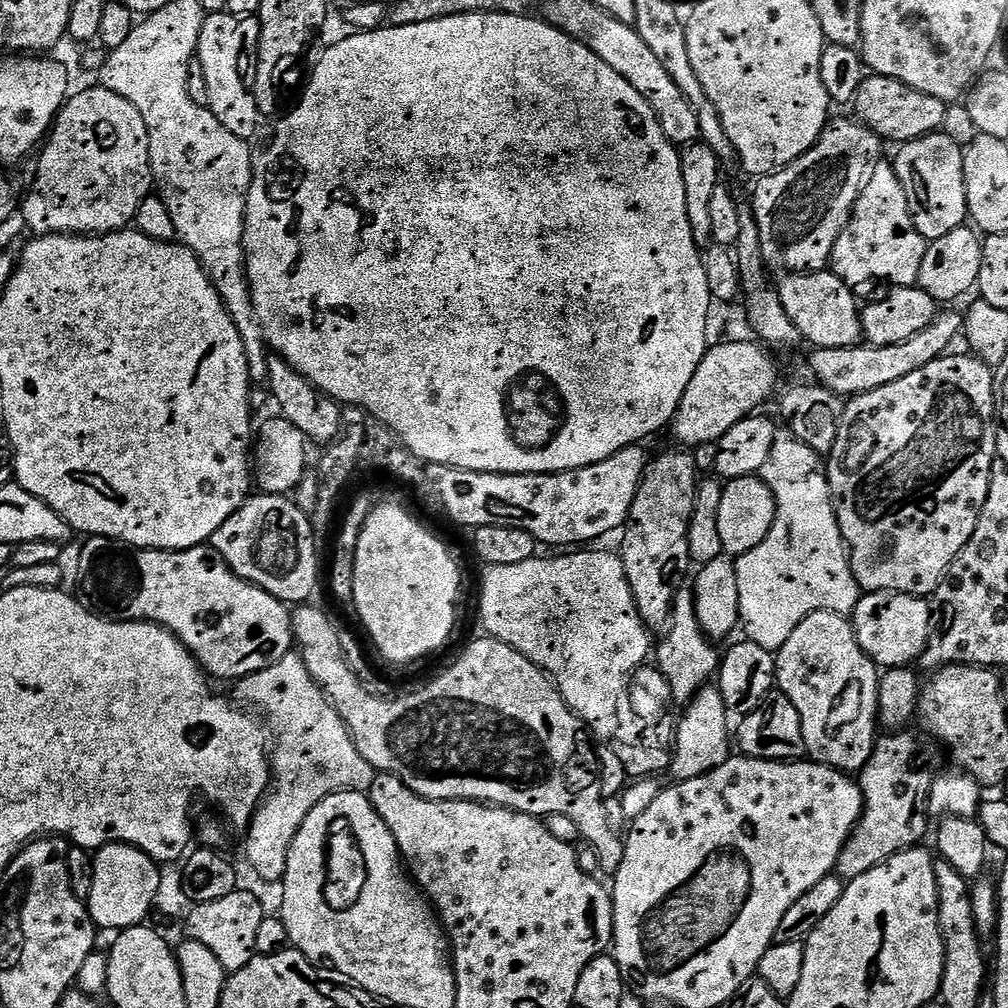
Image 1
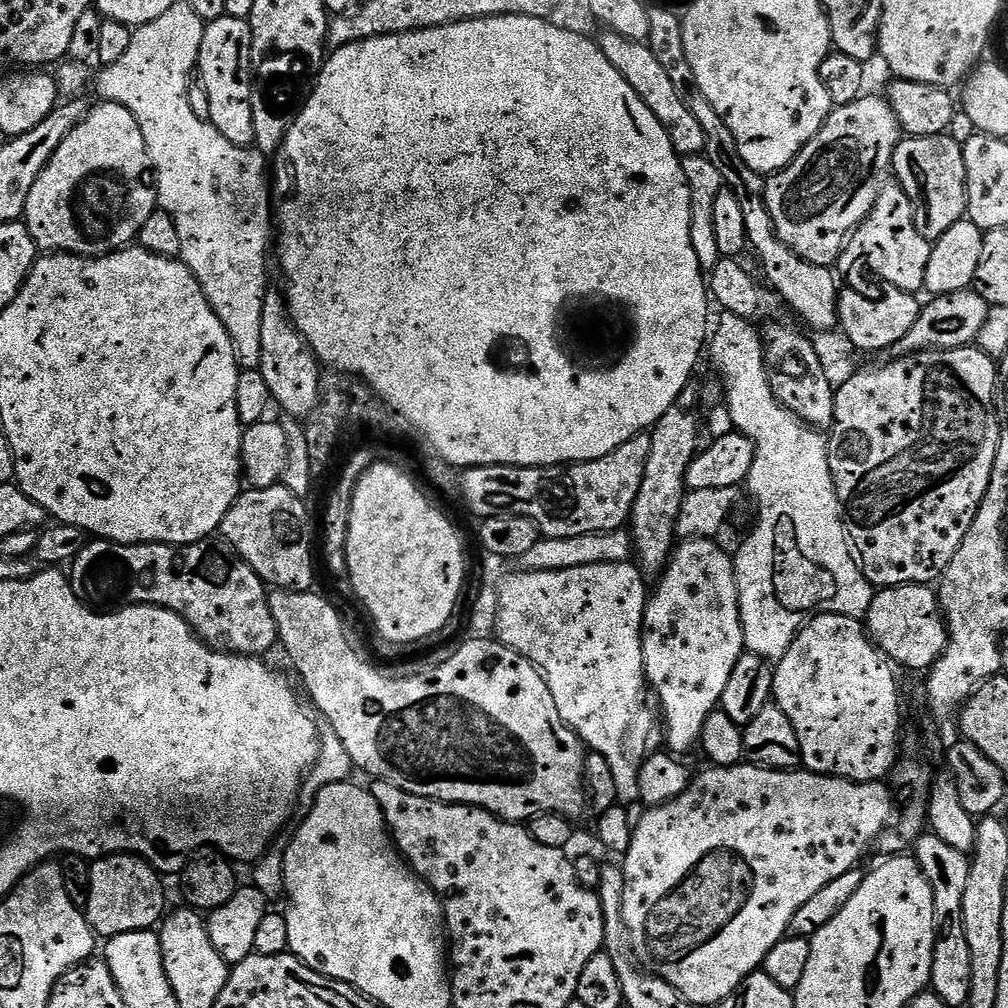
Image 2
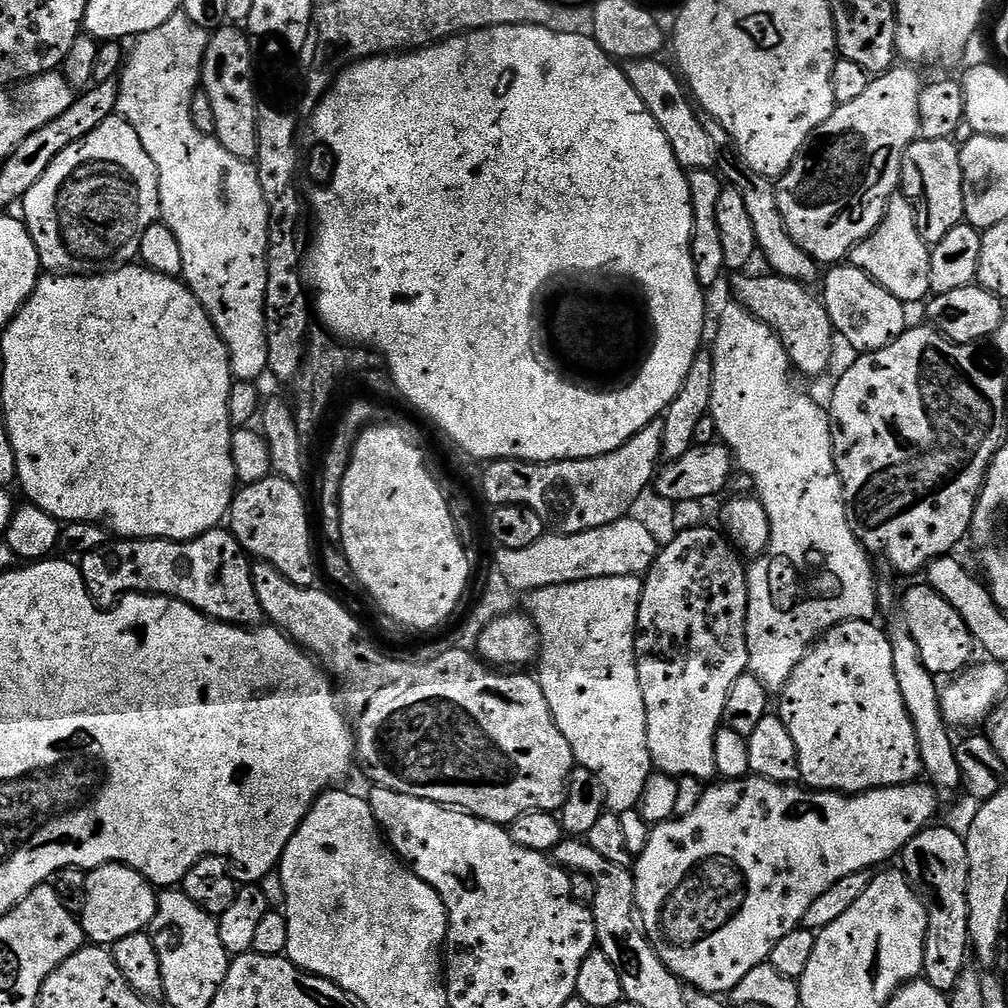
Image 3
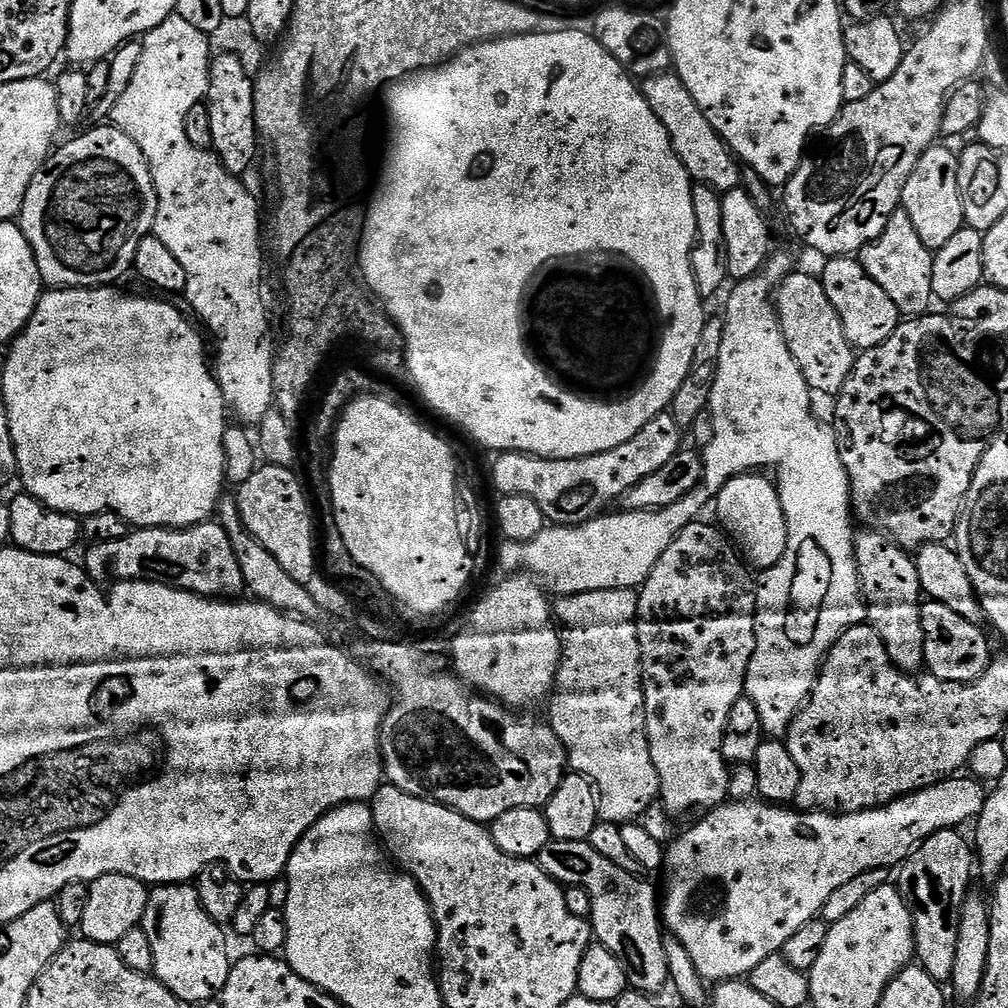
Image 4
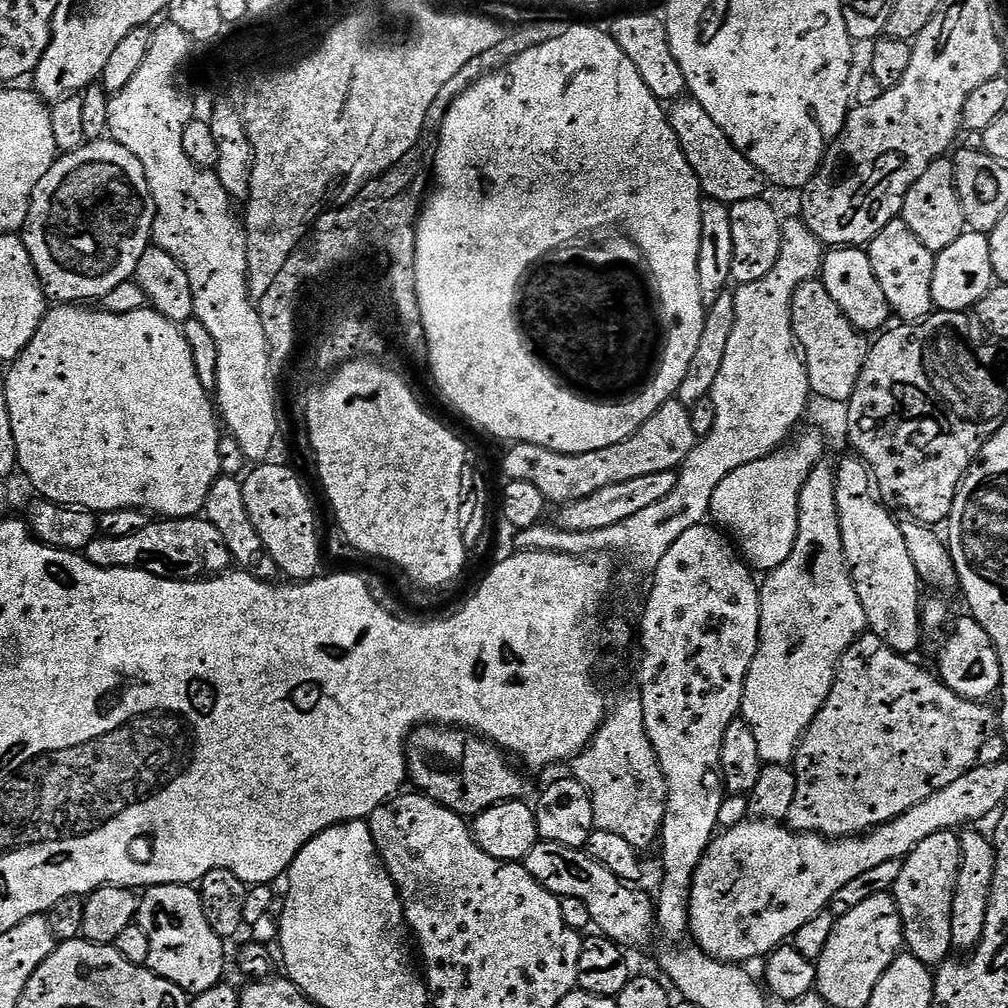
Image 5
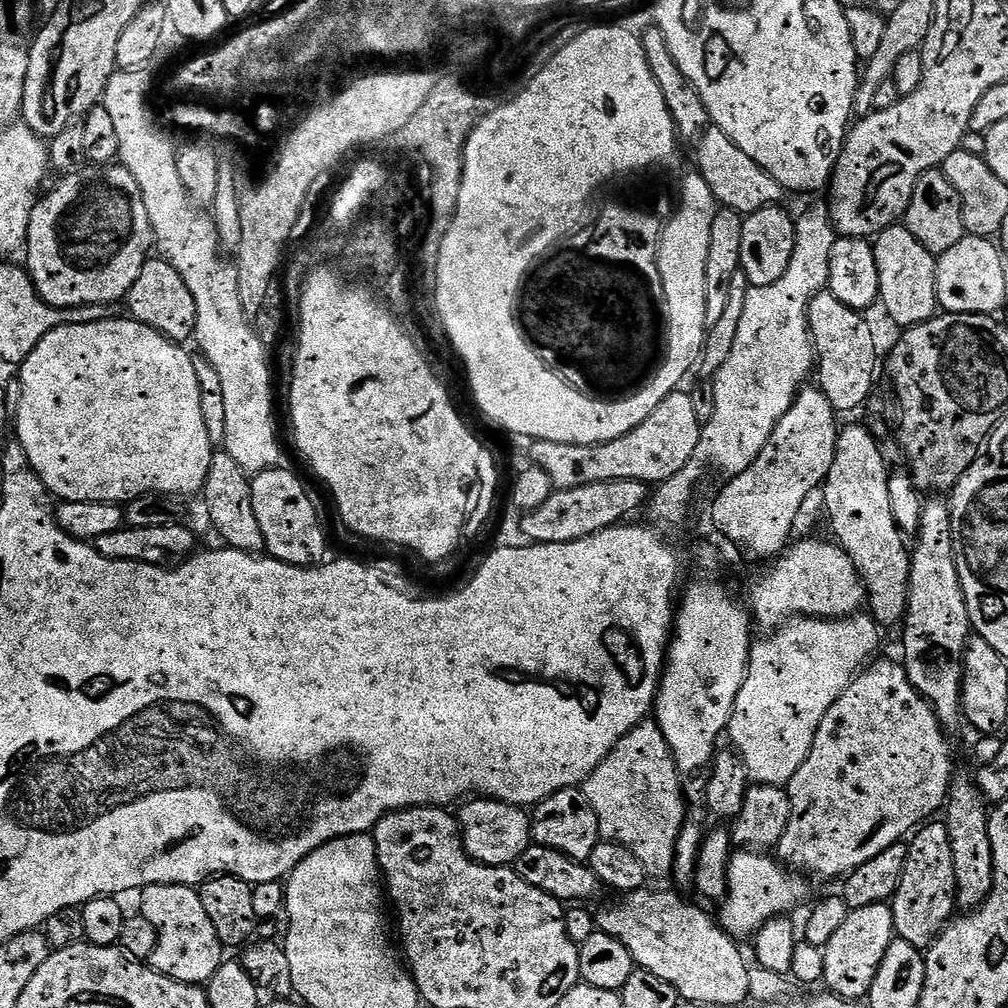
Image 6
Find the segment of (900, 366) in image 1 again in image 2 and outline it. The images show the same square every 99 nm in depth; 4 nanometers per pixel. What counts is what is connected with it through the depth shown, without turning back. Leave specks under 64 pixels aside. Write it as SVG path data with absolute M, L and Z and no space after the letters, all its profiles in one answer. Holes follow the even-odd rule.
M963 288L954 294L942 294L941 296L932 296L929 304L925 303L918 314L918 322L914 322L914 330L906 334L906 338L901 338L899 342L894 342L890 350L893 357L914 356L917 352L931 352L941 348L966 348L979 338L979 332L986 325L986 320L990 305L979 296L972 288Z

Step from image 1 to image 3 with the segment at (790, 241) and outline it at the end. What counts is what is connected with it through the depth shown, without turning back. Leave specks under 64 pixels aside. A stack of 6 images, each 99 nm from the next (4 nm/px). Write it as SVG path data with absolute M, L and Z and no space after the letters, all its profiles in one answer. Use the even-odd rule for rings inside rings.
M893 66L888 72L869 79L866 91L856 101L837 106L830 118L812 132L787 172L779 177L778 210L782 210L782 218L786 218L786 230L790 230L790 238L813 256L817 264L835 266L847 261L852 249L880 225L888 204L897 195L904 155L920 136L922 83L916 72L919 71L912 66Z

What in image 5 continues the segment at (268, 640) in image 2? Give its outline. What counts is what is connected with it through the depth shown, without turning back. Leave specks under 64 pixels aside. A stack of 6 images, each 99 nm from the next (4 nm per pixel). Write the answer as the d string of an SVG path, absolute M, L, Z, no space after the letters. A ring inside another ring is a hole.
M183 516L177 520L156 518L138 530L138 534L130 534L127 538L97 534L94 542L84 548L82 555L94 562L94 566L141 568L167 580L191 580L205 574L219 574L229 571L234 564L221 532L209 520L200 516Z

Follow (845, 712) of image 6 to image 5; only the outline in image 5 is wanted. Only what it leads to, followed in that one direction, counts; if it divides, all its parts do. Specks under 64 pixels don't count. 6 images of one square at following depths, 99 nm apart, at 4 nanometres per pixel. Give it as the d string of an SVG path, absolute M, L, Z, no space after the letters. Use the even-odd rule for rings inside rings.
M865 634L859 636L854 643L846 650L846 654L840 660L840 665L836 668L836 681L814 722L804 731L804 737L800 739L800 744L796 748L794 757L794 771L796 774L796 789L794 790L794 806L790 806L790 814L786 821L787 827L793 832L813 832L815 836L827 836L829 838L843 838L845 836L859 836L865 832L871 832L872 829L878 828L906 814L918 802L926 802L930 794L938 794L950 782L958 782L962 774L966 774L972 768L977 767L980 759L980 751L986 742L998 732L998 712L995 707L987 708L987 703L978 700L967 700L954 690L945 686L943 680L932 676L924 668L919 668L915 664L915 659L900 655L899 652L890 650L881 636Z

